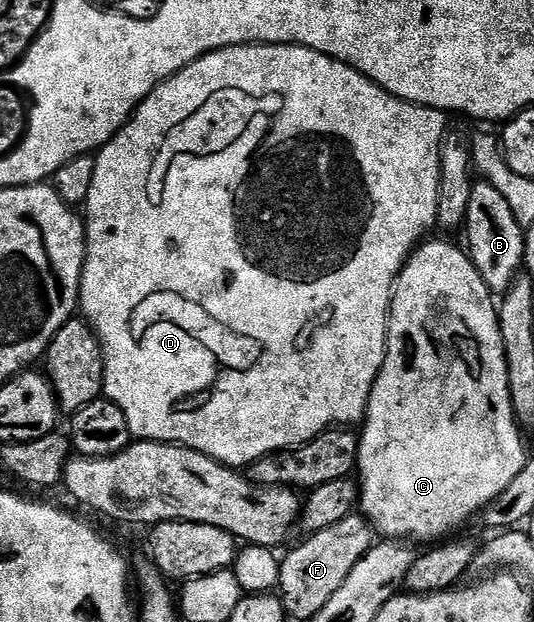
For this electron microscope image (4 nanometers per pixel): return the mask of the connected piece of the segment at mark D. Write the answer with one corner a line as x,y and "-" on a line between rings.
255,44
255,45
229,45
229,46
227,46
227,48
225,48
225,49
217,49
217,50
215,50
215,52
213,52
213,53
208,53
208,54
207,54
207,55
203,55
203,56
202,56
202,57
200,57
200,58
199,58
199,59
198,59
198,61
193,61
193,62
192,62
192,63
190,63
190,64
189,64
189,66
188,66
188,67
186,67
186,68
185,68
185,69
180,69
180,70
179,70
179,72
178,72
178,73
177,73
177,74
176,74
176,75
174,75
174,77
169,77
169,78
168,78
168,79
166,79
166,80
165,80
165,81
162,81
162,82
161,82
161,84
159,84
159,85
156,85
156,87
155,87
155,88
153,88
153,90
152,90
152,91
151,91
151,95
147,95
147,99
143,99
143,103
142,103
142,104
141,104
141,105
140,105
140,107
138,107
138,108
137,108
137,110
135,110
135,112
134,112
134,113
133,113
133,116
132,116
132,117
130,117
130,119
129,119
129,121
128,121
128,122
127,122
127,123
126,123
126,124
125,124
125,125
124,125
124,127
123,127
123,128
121,128
121,129
120,129
120,130
119,130
119,131
118,131
118,133
116,133
116,134
115,134
115,136
113,136
113,137
112,137
112,138
111,138
111,139
110,139
110,141
109,141
109,142
108,142
108,143
107,143
107,144
105,144
105,145
103,145
103,146
101,146
101,148
100,148
100,149
98,149
98,150
96,150
96,153
95,153
95,156
96,156
96,159
97,159
97,162
96,162
96,163
95,163
95,179
91,179
91,191
90,191
90,192
89,192
89,194
88,194
88,195
87,195
87,199
86,199
86,200
85,200
85,203
84,203
84,206
83,206
83,220
84,220
84,223
85,223
85,262
84,262
84,263
83,263
83,275
82,275
82,276
81,276
81,296
80,296
80,298
79,298
79,313
80,313
80,316
81,316
81,317
82,317
82,318
84,318
84,320
86,320
86,321
88,321
88,322
89,322
89,325
90,325
90,326
91,326
91,328
93,328
93,329
94,329
94,331
95,331
95,332
97,332
97,338
98,338
98,339
99,339
99,343
100,343
100,344
101,344
101,353
102,353
102,354
103,354
103,355
104,355
104,357
105,357
105,384
104,384
104,386
103,386
103,393
104,393
104,396
106,396
106,397
108,397
108,398
109,398
109,400
111,400
111,401
113,401
113,402
114,402
114,403
116,403
116,404
117,404
117,405
118,405
118,406
119,406
119,407
123,407
123,415
127,415
127,416
128,416
128,417
129,417
129,431
130,431
130,434
132,434
132,436
133,436
133,437
134,437
134,438
136,438
136,440
139,440
139,441
166,441
166,443
168,443
168,444
169,444
169,445
185,445
185,446
187,446
187,447
188,447
188,448
189,448
189,449
194,449
194,450
195,450
195,451
199,451
199,452
200,452
200,453
202,453
202,454
203,454
203,455
207,455
207,456
208,456
208,457
210,457
210,458
211,458
211,459
215,459
215,460
216,460
216,461
219,461
219,462
221,462
221,464
223,464
223,465
228,465
228,466
230,466
230,467
248,467
248,466
250,466
250,465
252,465
252,464
253,464
253,462
255,462
255,461
257,461
257,460
258,460
258,459
260,459
260,457
266,457
266,456
267,456
267,455
268,455
268,453
277,453
277,452
279,452
279,451
280,451
280,450
281,450
281,449
291,449
291,448
293,448
293,446
295,446
295,445
302,445
302,444
303,444
303,443
307,443
307,442
308,442
308,441
310,441
310,440
311,440
311,439
315,439
315,435
319,435
319,434
320,434
320,433
321,433
321,432
322,432
322,431
323,431
323,430
325,430
325,429
331,429
331,428
334,428
334,427
353,427
353,426
356,426
356,425
357,425
357,424
358,424
358,423
361,423
361,422
364,422
364,420
365,420
365,412
366,412
366,411
367,411
367,407
368,407
368,406
369,406
369,396
370,396
370,395
371,395
371,391
372,391
372,390
373,390
373,384
374,384
374,383
375,383
375,379
376,379
376,378
377,378
377,376
378,376
378,375
379,375
379,371
380,371
380,370
381,370
381,368
382,368
382,367
383,367
383,359
384,359
384,358
385,358
385,344
386,344
386,343
387,343
387,339
388,339
388,338
389,338
389,304
391,304
391,302
392,302
392,301
393,301
393,284
394,284
394,283
396,283
396,282
397,282
397,276
399,276
399,274
400,274
400,273
401,273
401,269
402,269
402,268
403,268
403,266
405,266
405,260
407,260
407,259
408,259
408,257
409,257
409,255
410,255
410,253
412,253
412,252
413,252
413,250
414,250
414,249
416,249
416,248
417,248
417,246
418,246
418,245
420,245
420,244
421,244
421,242
422,242
422,241
424,241
424,240
426,240
426,237
427,237
427,234
428,234
428,233
425,233
425,232
427,232
427,231
428,231
428,229
429,229
429,228
431,228
431,227
432,227
432,228
434,228
434,226
436,226
436,225
437,225
437,200
438,200
438,199
439,199
439,175
440,175
440,174
441,174
441,141
442,141
442,139
443,139
443,138
444,138
444,137
445,137
445,134
446,134
446,132
447,132
447,124
446,124
446,125
445,125
445,117
446,117
446,114
445,114
445,113
444,113
444,112
442,112
442,110
440,110
440,109
429,109
429,108
428,108
428,107
426,107
426,105
416,105
416,104
415,104
415,103
411,103
411,102
410,102
410,101
404,101
404,100
403,100
403,99
399,99
399,98
398,98
398,97
396,97
396,96
395,96
395,95
391,95
391,94
390,94
390,93
388,93
388,92
387,92
387,90
385,90
385,89
384,89
384,88
383,88
383,87
379,87
379,86
378,86
378,85
377,85
377,84
376,84
376,83
374,83
374,81
372,81
372,80
371,80
371,79
367,79
367,78
366,78
366,77
365,77
365,76
363,76
363,74
361,74
361,73
360,73
360,72
359,72
359,71
355,71
355,70
354,70
354,69
352,69
352,67
351,67
351,66
350,66
350,65
344,65
344,64
343,64
343,63
342,63
342,61
336,61
336,59
335,59
335,58
333,58
333,57
328,57
328,56
327,56
327,55
323,55
323,54
322,54
322,53
320,53
320,52
319,52
319,51
315,51
315,50
314,50
314,49
308,49
308,48
307,48
307,47
303,47
303,46
302,46
302,45
259,45
259,44

